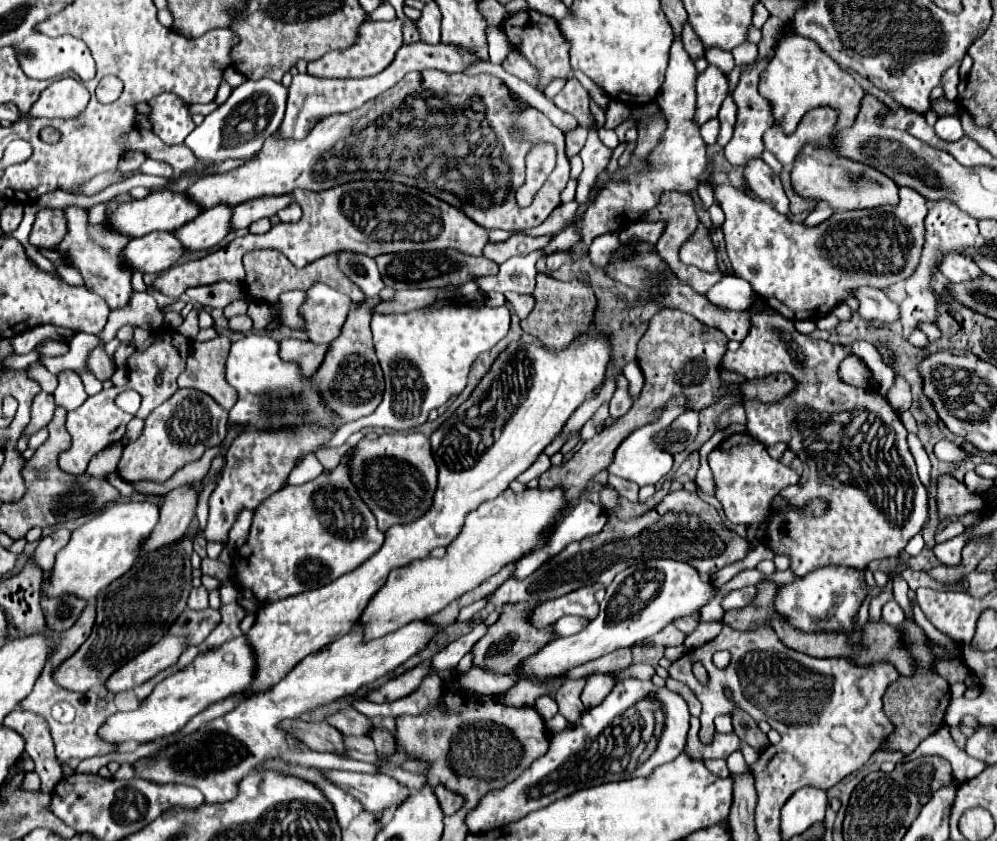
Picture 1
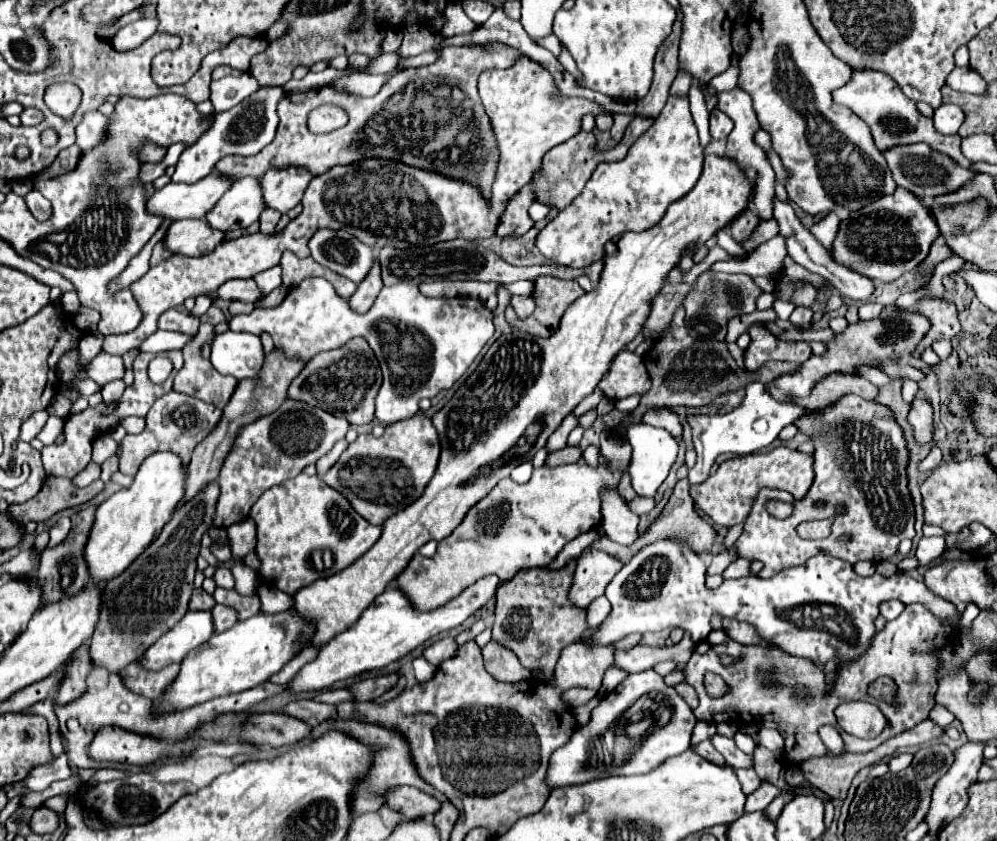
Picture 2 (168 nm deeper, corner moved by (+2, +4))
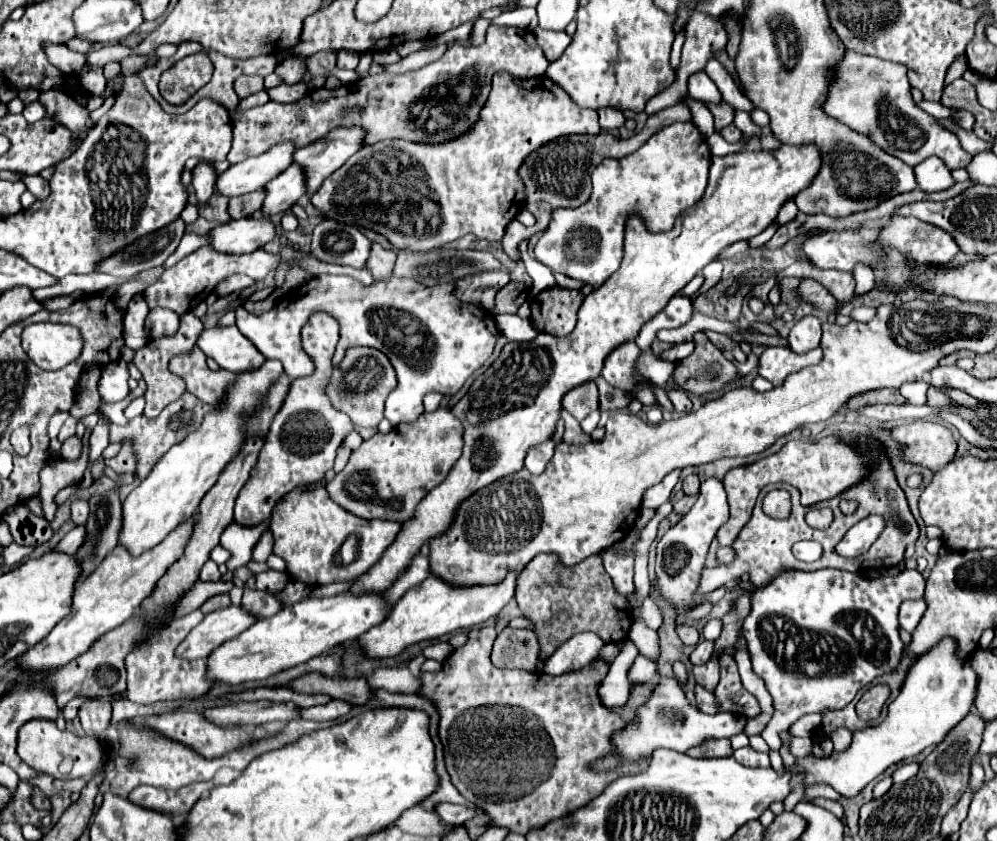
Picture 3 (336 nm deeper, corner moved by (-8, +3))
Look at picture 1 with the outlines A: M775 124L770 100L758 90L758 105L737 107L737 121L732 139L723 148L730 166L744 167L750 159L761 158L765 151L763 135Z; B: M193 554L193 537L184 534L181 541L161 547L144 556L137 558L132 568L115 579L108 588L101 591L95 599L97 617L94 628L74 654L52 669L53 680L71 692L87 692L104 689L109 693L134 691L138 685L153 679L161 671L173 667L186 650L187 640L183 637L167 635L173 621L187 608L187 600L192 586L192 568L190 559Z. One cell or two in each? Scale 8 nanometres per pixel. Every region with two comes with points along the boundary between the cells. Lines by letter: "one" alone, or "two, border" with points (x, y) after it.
A: one
B: two, border (167, 635), (123, 663), (103, 683), (102, 687)

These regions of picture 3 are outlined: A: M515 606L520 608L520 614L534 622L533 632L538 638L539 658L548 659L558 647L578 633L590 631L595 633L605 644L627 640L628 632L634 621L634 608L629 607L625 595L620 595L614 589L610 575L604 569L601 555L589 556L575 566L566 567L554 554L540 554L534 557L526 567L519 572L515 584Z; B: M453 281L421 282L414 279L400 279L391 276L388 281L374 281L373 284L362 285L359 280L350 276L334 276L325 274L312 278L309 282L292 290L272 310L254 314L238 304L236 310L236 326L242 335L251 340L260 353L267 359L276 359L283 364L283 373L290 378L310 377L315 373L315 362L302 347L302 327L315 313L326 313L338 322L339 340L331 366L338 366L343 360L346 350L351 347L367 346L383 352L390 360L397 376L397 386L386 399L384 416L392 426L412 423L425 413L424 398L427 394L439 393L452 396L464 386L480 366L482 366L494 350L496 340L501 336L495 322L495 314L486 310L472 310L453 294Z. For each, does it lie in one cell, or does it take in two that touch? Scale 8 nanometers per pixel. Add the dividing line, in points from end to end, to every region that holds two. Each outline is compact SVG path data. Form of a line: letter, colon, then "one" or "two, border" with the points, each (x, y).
A: one
B: one

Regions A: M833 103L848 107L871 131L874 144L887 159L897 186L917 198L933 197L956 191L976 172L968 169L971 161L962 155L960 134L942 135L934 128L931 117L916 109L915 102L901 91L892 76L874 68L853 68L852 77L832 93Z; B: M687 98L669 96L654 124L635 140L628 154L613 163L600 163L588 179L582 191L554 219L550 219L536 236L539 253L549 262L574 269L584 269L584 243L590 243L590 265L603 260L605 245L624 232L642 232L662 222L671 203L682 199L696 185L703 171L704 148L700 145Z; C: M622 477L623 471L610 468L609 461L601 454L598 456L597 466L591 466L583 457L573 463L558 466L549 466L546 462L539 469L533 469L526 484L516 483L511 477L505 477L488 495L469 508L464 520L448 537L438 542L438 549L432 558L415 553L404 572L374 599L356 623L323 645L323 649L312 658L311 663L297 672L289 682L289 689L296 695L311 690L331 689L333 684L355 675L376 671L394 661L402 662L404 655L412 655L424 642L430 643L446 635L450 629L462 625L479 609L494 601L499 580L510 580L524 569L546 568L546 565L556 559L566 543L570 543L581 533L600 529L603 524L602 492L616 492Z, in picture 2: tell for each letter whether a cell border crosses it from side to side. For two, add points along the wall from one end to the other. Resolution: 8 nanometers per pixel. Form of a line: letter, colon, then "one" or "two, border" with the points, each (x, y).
A: two, border (882, 153), (893, 146), (923, 142), (933, 149), (943, 152), (955, 162), (967, 168)
B: one
C: two, border (499, 579), (494, 574), (482, 576), (445, 603), (429, 610), (417, 607), (396, 581)

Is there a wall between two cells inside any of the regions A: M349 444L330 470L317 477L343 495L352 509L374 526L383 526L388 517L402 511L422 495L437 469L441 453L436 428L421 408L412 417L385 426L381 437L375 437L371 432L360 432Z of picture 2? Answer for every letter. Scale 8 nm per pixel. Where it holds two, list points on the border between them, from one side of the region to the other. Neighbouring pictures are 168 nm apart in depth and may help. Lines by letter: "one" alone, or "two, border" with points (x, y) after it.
A: one

